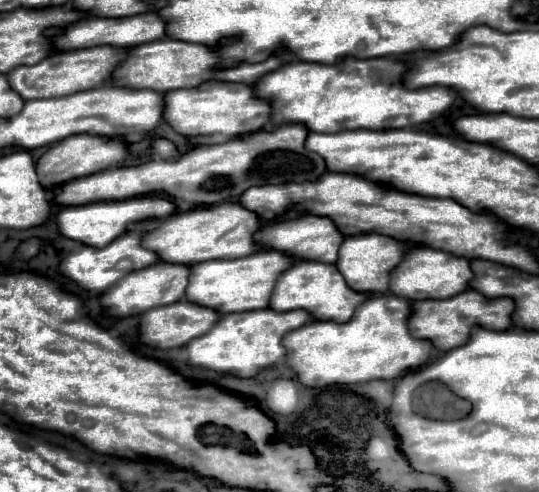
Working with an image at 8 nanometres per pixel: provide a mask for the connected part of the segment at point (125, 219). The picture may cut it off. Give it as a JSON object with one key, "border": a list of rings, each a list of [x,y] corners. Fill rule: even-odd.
{"border":[[[160,194],[152,196],[140,196],[140,198],[130,198],[130,200],[120,200],[120,202],[92,202],[84,206],[64,206],[56,214],[56,228],[58,234],[76,242],[82,242],[92,248],[102,248],[108,246],[112,240],[122,236],[126,228],[134,222],[148,220],[148,218],[164,218],[176,212],[174,202]]]}

